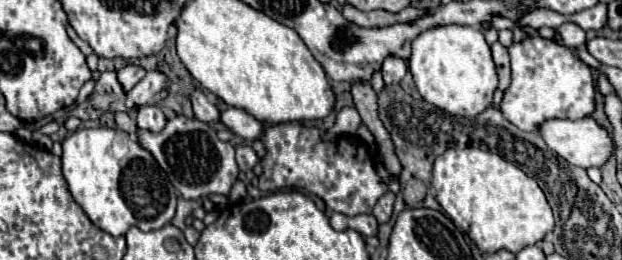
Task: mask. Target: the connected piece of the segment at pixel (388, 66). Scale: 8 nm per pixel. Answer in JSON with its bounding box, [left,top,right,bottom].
[381,54,407,84]

